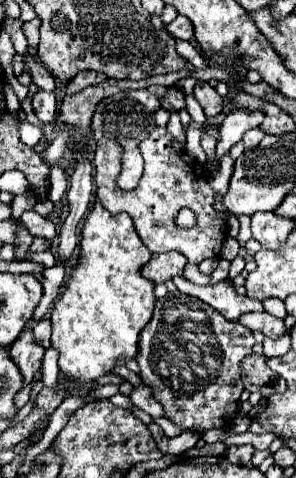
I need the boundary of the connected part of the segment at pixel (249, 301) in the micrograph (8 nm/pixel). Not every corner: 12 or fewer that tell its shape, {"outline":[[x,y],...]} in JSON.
{"outline":[[173,278],[179,292],[207,302],[227,320],[261,312],[259,300],[237,294],[225,278],[197,286]]}

